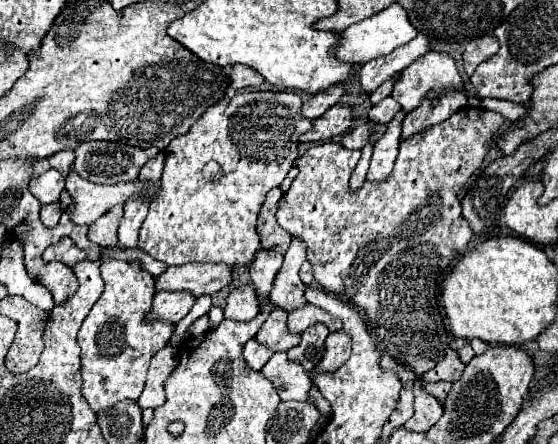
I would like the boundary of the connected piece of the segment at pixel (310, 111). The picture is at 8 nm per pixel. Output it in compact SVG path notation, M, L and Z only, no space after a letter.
M337 84L337 86L331 86L329 90L317 94L317 96L311 96L303 102L303 110L301 114L307 118L307 120L315 120L319 118L321 114L325 114L331 106L335 106L343 96L343 86Z

